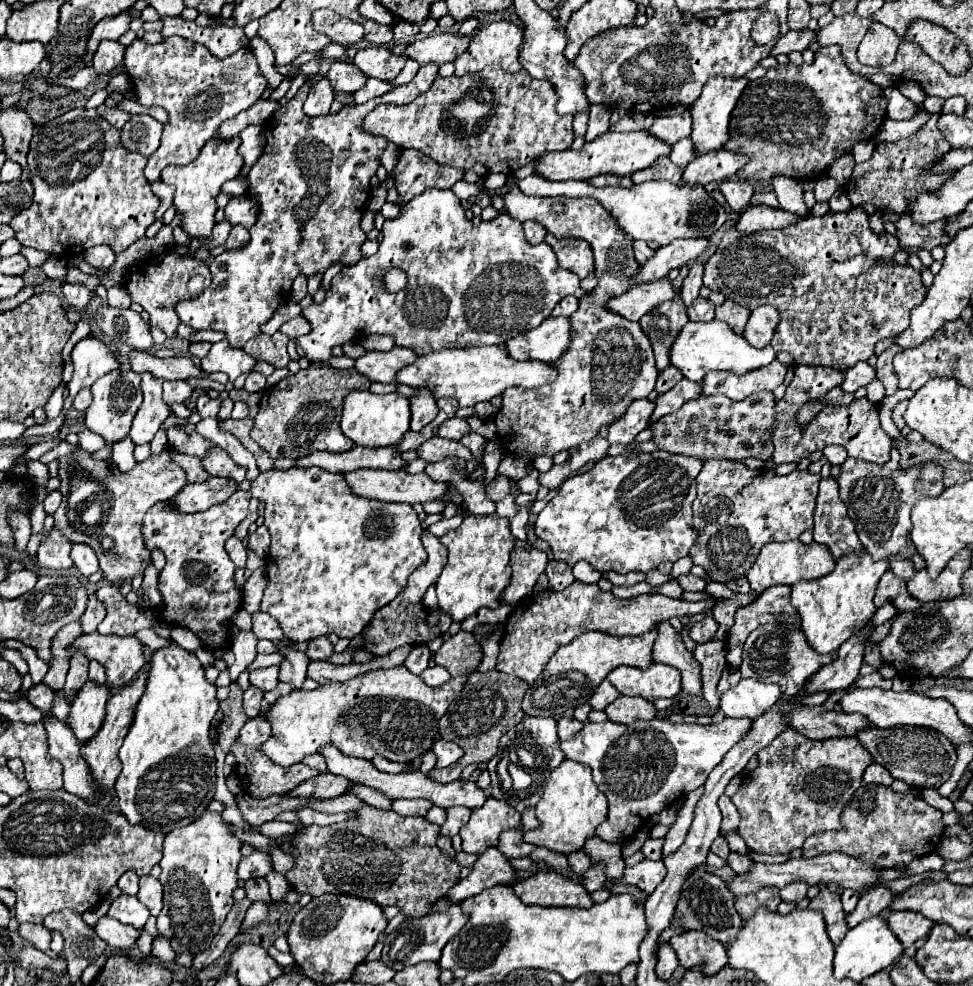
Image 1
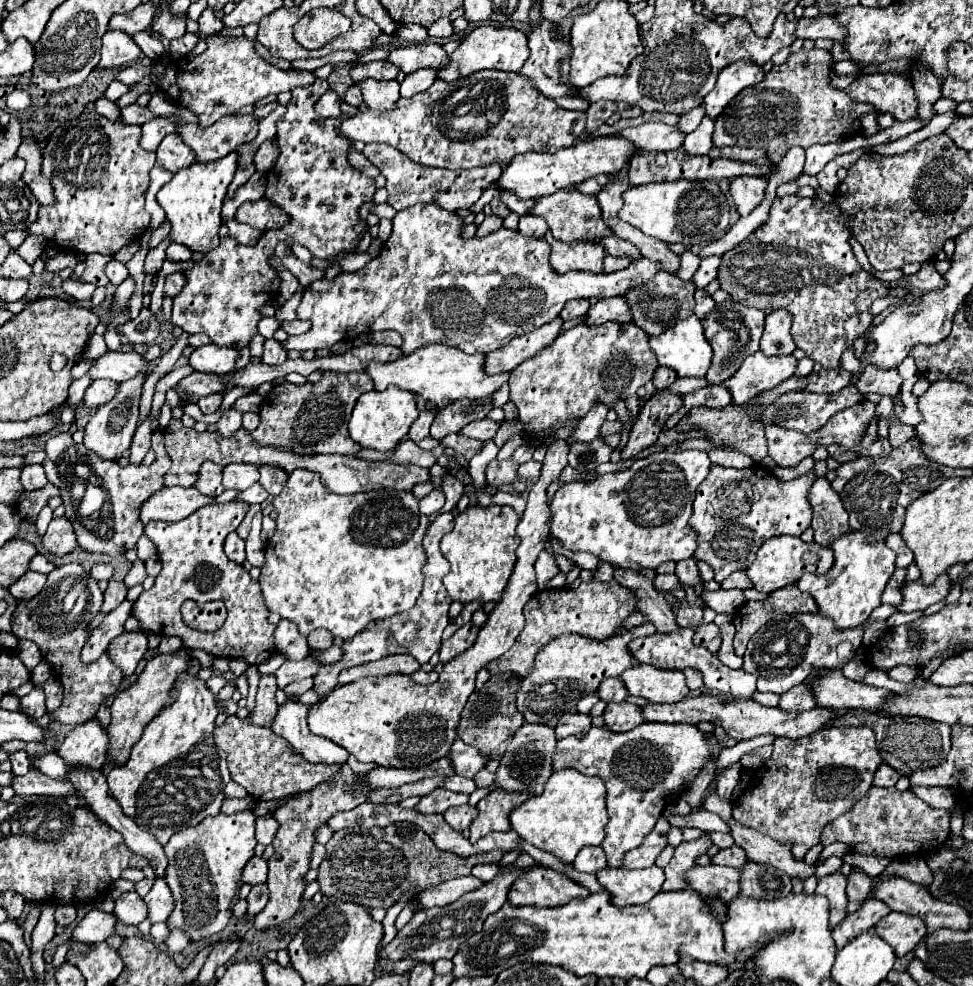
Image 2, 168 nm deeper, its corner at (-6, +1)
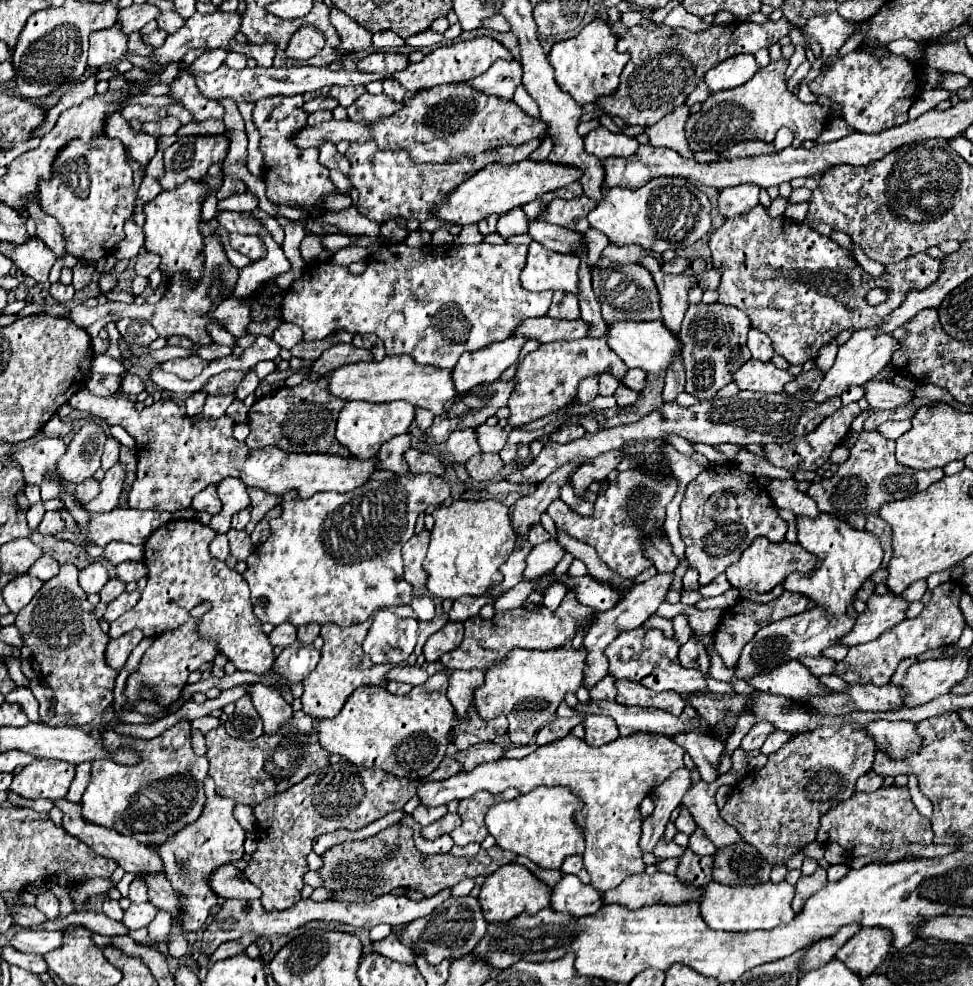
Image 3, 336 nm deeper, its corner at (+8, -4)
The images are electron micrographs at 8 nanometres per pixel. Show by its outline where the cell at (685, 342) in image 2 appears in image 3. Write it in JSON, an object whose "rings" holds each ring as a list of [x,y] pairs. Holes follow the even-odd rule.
{"rings":[[[660,320],[656,322],[612,322],[608,328],[608,348],[618,354],[618,358],[628,368],[642,368],[644,372],[664,372],[672,364],[672,356],[682,350],[682,342],[664,328]]]}

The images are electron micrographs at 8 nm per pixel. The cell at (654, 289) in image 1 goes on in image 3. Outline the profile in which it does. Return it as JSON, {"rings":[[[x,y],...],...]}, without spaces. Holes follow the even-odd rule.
{"rings":[[[540,316],[540,318],[522,320],[514,336],[546,344],[554,340],[584,338],[586,332],[588,332],[588,324],[584,320],[554,320],[550,316]]]}

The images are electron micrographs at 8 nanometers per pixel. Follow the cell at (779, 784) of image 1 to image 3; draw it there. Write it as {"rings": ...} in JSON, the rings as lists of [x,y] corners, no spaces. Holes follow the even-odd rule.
{"rings":[[[832,724],[798,734],[778,752],[770,754],[764,768],[746,774],[746,778],[738,782],[720,810],[720,816],[734,826],[770,866],[782,864],[816,838],[820,816],[836,806],[832,802],[848,800],[854,794],[856,780],[872,770],[874,754],[874,738],[858,724]]]}

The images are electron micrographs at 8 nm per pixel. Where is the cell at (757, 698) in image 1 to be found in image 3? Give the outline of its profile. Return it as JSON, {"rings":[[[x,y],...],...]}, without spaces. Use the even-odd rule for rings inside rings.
{"rings":[[[634,628],[628,632],[620,632],[614,642],[610,642],[604,650],[604,656],[608,658],[610,666],[608,672],[616,678],[636,680],[642,686],[650,688],[652,692],[664,692],[674,690],[678,694],[694,694],[694,692],[706,692],[706,676],[696,670],[680,668],[678,662],[678,644],[672,638],[664,638],[660,630],[644,630]]]}

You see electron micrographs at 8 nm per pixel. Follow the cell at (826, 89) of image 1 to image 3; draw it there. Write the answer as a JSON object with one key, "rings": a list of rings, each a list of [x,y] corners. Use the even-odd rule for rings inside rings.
{"rings":[[[778,60],[772,64],[772,74],[768,64],[750,82],[732,90],[720,90],[716,94],[710,94],[708,100],[702,104],[700,112],[690,114],[684,124],[690,150],[722,152],[728,146],[732,146],[736,140],[772,142],[782,126],[786,126],[794,134],[794,146],[800,146],[804,140],[814,140],[826,128],[828,112],[820,104],[800,102],[798,96],[794,96],[794,92],[786,90],[786,78],[784,78],[786,66],[788,62]],[[770,88],[774,96],[770,96]]]}

